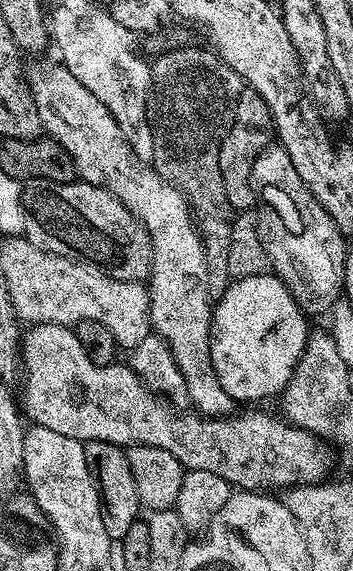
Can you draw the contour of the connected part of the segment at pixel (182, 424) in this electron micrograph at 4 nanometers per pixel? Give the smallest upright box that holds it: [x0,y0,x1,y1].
[21,323,334,493]

